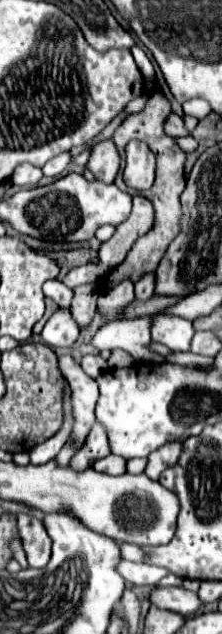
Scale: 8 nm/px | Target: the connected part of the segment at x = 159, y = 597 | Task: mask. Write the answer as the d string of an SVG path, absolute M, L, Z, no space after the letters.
M156 587L150 593L150 603L158 609L170 609L180 615L194 615L202 607L198 595L184 587Z

